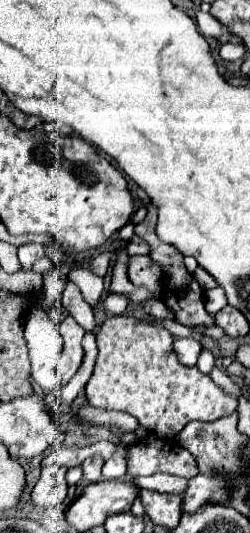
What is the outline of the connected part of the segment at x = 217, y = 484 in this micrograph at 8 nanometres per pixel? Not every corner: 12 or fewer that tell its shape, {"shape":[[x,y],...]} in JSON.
{"shape":[[211,474],[189,480],[183,512],[203,502],[227,502],[225,480]]}

